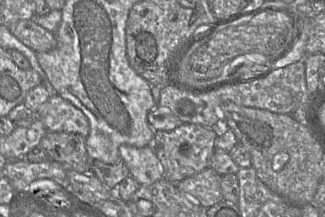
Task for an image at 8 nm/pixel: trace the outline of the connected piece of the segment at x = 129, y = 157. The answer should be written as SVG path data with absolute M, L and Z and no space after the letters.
M122 144L119 155L129 170L129 176L139 185L149 185L162 179L162 168L151 145L135 147Z

